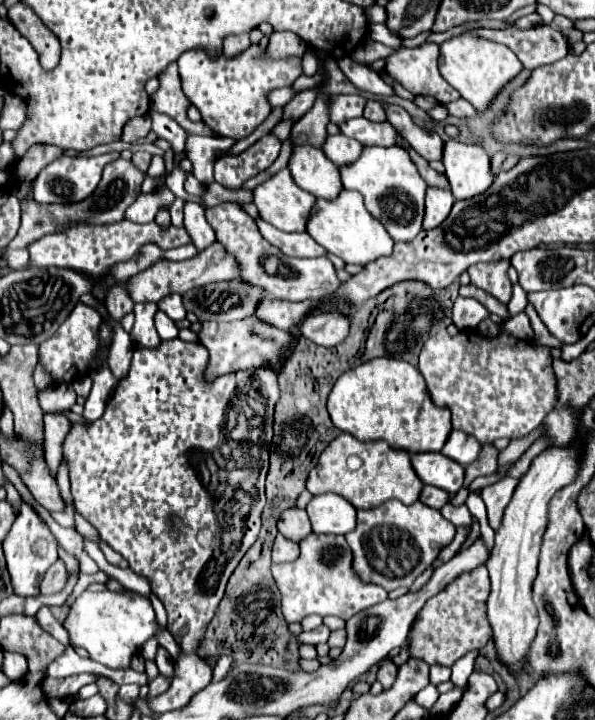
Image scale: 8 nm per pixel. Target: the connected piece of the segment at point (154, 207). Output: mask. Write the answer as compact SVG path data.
M163 187L161 191L155 191L155 193L147 193L147 195L139 195L131 207L127 207L127 213L125 213L125 219L127 221L133 221L133 223L151 223L159 211L161 205L169 207L173 203L175 195Z

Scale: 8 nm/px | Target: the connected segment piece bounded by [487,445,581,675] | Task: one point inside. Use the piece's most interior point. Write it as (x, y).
(512, 566)

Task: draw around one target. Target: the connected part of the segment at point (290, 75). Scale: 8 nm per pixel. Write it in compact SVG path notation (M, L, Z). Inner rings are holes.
M257 43L235 57L225 57L225 53L209 55L203 49L191 49L185 51L177 63L183 93L199 109L203 123L215 133L231 139L243 139L251 135L271 111L271 103L267 99L269 91L291 87L291 83L303 73L301 57L269 59L265 57L265 47Z

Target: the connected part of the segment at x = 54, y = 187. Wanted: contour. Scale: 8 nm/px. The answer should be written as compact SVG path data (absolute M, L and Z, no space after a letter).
M119 151L99 155L99 157L89 157L89 159L79 159L71 155L63 155L49 163L35 179L35 201L39 203L79 203L87 199L95 187L101 181L101 171L107 163L115 161L119 157Z

